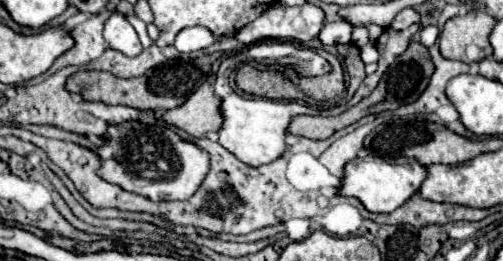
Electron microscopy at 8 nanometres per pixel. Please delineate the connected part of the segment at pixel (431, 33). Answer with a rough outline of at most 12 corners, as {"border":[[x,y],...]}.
{"border":[[435,25],[421,29],[421,43],[431,47],[437,41]]}

